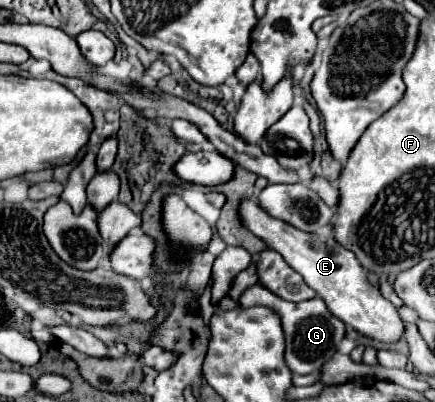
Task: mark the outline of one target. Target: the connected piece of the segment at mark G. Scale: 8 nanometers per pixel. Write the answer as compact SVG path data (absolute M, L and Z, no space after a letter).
M257 283L257 285L253 285L251 289L245 291L245 295L241 297L239 303L241 303L243 309L271 307L275 313L279 313L283 333L285 333L285 361L287 361L287 367L293 373L299 373L299 375L309 375L309 373L317 371L325 363L325 357L333 357L333 353L337 349L337 343L345 335L343 321L339 321L337 317L333 317L329 313L329 309L327 309L327 305L321 297L291 303L291 301L285 301L285 299L277 297L275 293L267 291L265 287L261 287Z

